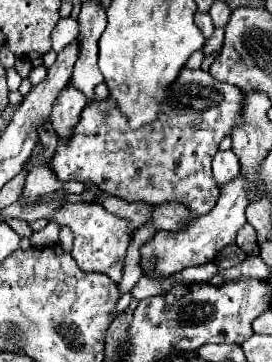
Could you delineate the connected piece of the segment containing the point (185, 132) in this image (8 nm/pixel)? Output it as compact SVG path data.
M185 67L179 73L179 79L169 87L159 119L147 127L141 127L139 131L131 131L131 127L127 127L127 119L123 119L123 113L119 111L119 107L115 107L115 101L111 97L101 103L87 105L81 113L79 123L73 127L71 137L57 141L57 149L49 159L49 169L57 175L61 183L93 183L101 191L111 193L115 197L127 201L145 201L151 205L183 203L185 207L189 207L193 217L201 217L209 213L219 199L219 189L211 179L211 161L219 149L221 139L231 135L231 131L241 123L243 93L239 91L239 87L221 83L213 79L207 71L191 71Z

